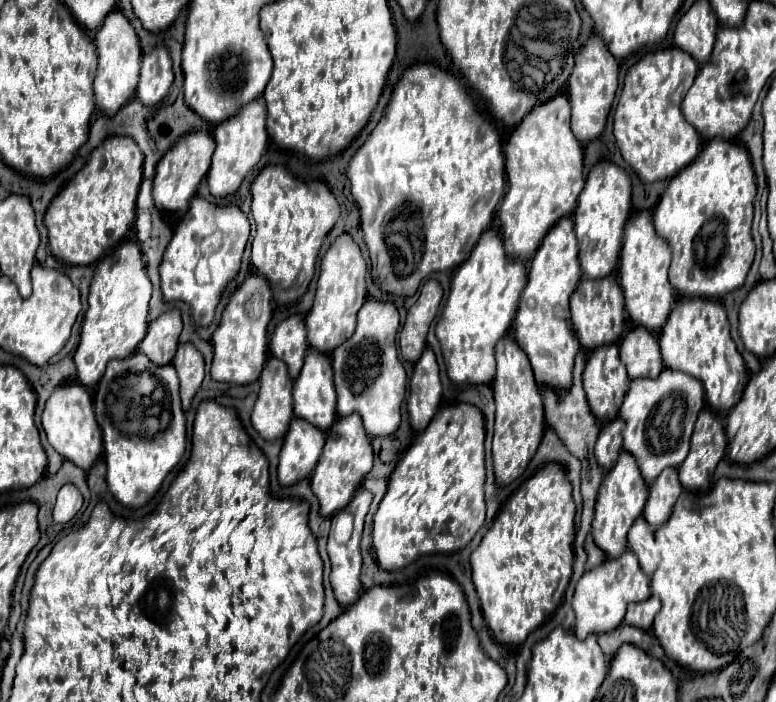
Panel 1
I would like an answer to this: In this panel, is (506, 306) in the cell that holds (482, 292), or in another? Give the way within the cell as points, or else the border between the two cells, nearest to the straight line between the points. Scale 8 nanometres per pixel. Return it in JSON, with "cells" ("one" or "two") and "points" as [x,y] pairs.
{"cells":"one","points":[[492,276],[494,289],[497,301]]}

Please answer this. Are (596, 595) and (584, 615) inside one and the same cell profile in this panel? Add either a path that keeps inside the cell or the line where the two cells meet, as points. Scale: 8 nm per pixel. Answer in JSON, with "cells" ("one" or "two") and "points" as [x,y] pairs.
{"cells":"one","points":[[584,601]]}

